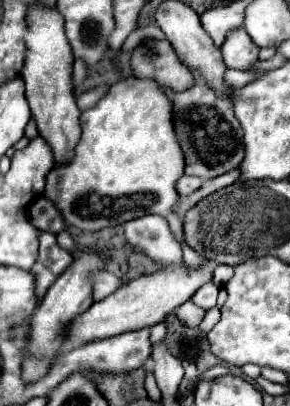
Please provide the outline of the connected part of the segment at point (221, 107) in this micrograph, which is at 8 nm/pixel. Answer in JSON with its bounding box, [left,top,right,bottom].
[166,73,244,179]

